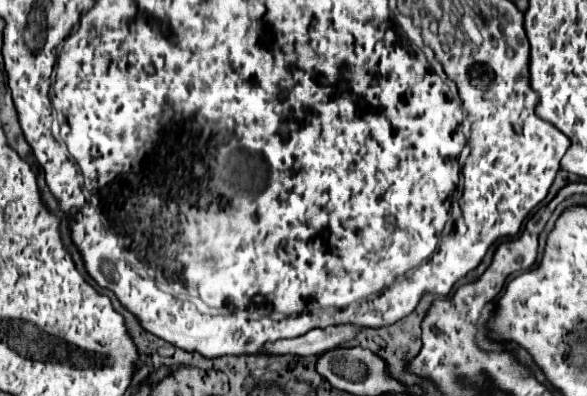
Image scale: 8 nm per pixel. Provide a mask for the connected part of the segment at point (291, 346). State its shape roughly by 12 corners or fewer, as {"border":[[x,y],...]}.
{"border":[[350,324],[316,328],[266,344],[264,356],[316,356],[360,332]]}

